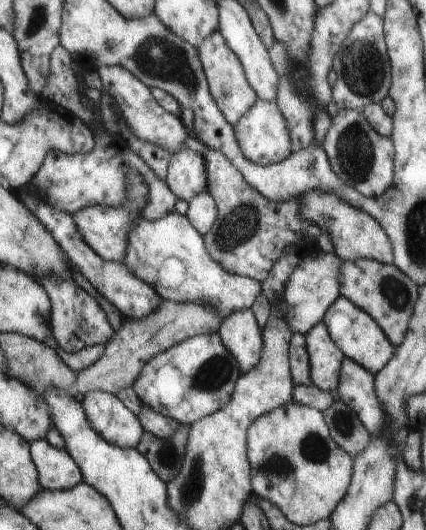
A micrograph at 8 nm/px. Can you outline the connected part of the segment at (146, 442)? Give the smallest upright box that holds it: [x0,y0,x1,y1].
[137,426,189,482]

